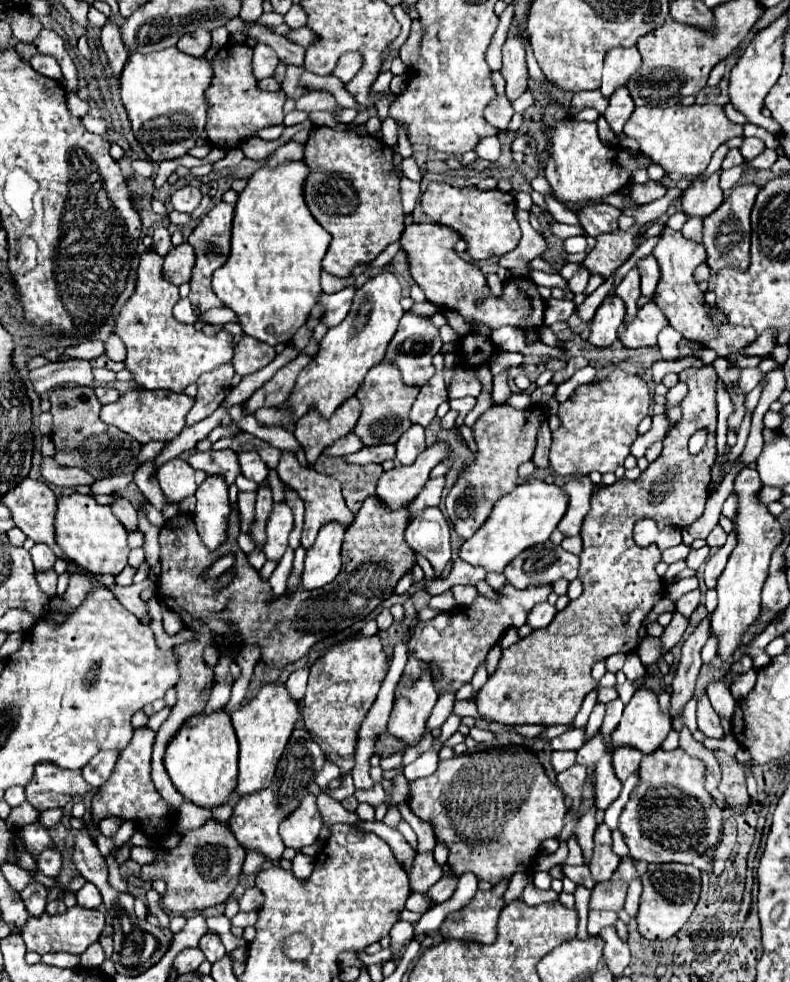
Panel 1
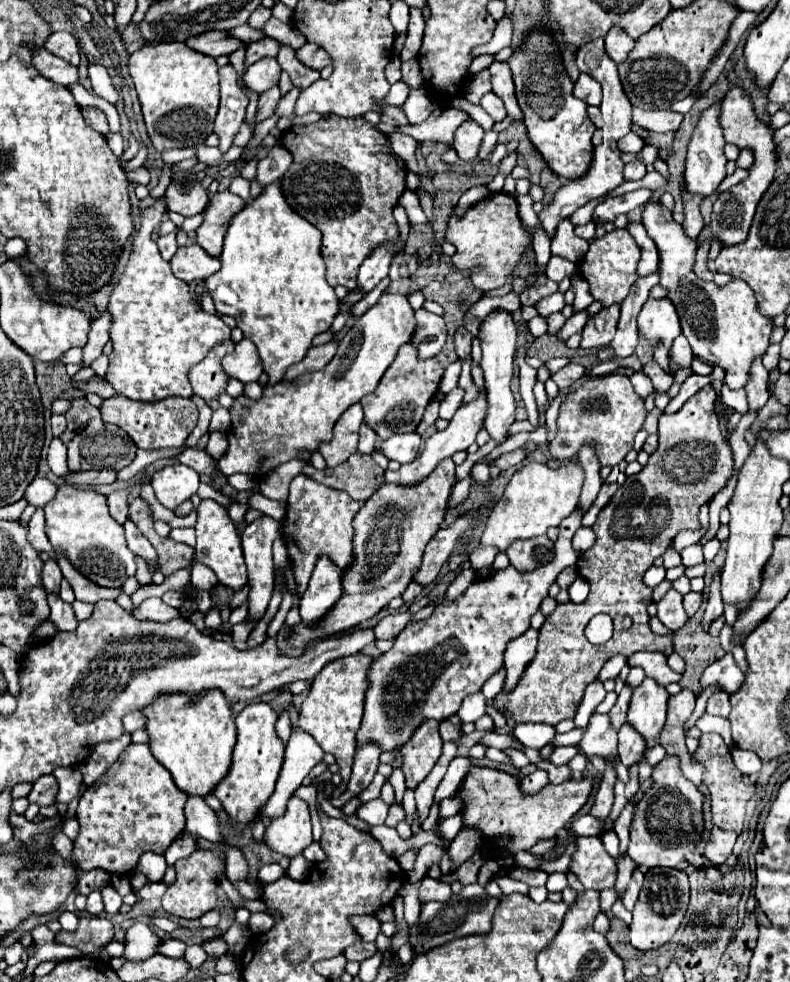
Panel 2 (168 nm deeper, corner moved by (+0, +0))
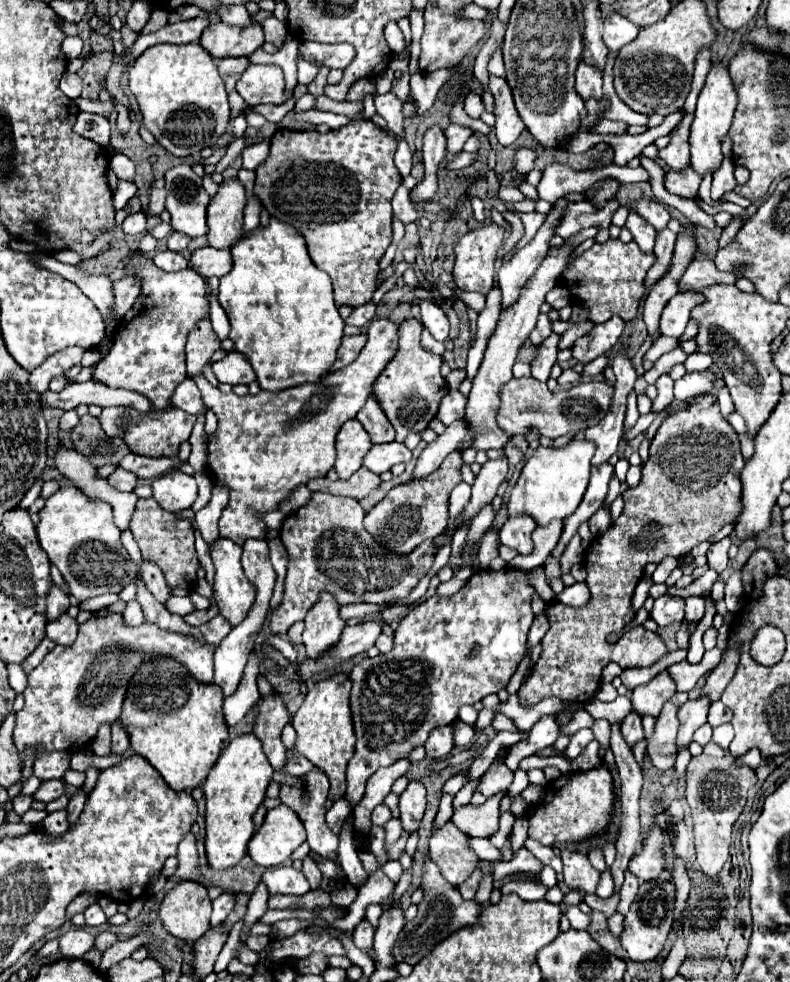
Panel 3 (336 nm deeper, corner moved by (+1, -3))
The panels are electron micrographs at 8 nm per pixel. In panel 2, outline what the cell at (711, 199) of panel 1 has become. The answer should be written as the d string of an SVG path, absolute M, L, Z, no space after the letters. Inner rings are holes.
M721 101L719 103L713 103L711 107L707 107L701 113L701 117L699 117L695 129L693 129L689 147L687 147L687 167L685 167L685 183L687 183L687 189L691 193L699 193L699 195L705 195L705 197L713 195L713 191L725 179L727 157L723 155L725 139L723 139L723 129L721 129L719 117L721 117Z

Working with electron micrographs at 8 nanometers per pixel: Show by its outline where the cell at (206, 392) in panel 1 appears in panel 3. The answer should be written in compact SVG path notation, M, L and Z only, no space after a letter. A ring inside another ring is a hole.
M202 320L198 328L194 328L188 336L186 344L186 360L188 360L188 376L202 374L204 366L212 362L212 354L220 350L220 338L214 334L210 320Z

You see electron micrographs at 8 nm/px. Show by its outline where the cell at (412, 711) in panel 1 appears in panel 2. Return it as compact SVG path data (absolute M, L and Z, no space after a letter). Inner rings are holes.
M425 721L413 737L399 747L399 753L403 755L403 773L405 783L409 789L415 789L433 769L437 759L441 757L443 739L439 735L439 723L437 721Z

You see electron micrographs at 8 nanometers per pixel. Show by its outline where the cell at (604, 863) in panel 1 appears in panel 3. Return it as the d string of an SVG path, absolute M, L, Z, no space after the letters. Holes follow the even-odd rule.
M562 850L564 882L570 890L594 894L600 882L600 872L590 864L588 856L578 850Z

